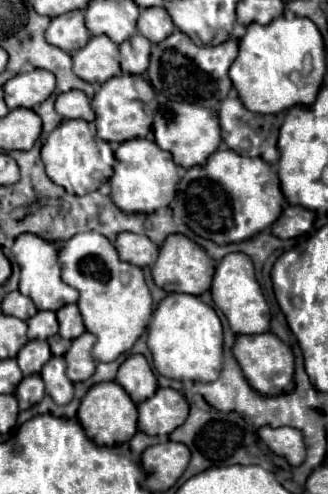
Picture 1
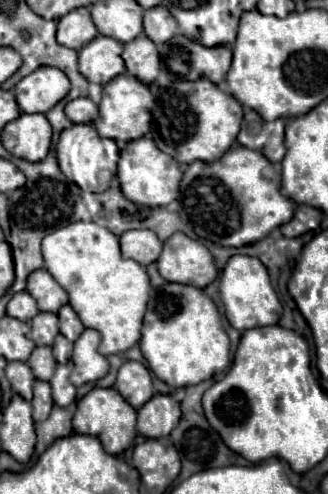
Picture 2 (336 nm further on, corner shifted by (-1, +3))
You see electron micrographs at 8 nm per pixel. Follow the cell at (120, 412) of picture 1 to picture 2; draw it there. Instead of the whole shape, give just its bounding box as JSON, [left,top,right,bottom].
[72,389,136,455]

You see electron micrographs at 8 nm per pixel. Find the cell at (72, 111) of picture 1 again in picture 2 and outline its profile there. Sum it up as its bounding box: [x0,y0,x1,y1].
[66,97,98,123]

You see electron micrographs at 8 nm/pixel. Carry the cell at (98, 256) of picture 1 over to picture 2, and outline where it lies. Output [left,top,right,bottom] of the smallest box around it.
[42,221,152,355]

